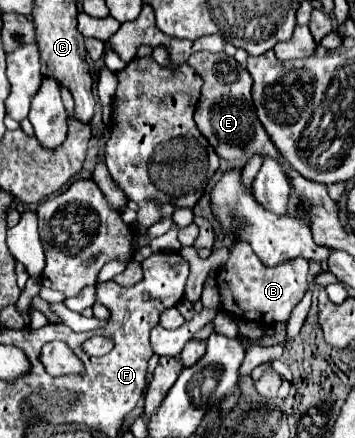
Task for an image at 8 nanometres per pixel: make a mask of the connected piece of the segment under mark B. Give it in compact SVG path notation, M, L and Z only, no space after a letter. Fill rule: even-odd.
M243 240L233 242L229 252L231 252L229 260L217 272L221 310L229 312L229 314L237 314L237 318L255 320L261 324L265 324L269 320L269 326L287 322L291 310L297 306L297 302L303 298L303 294L307 292L307 286L309 286L307 260L299 256L293 260L285 260L277 268L265 268L259 262L259 258L251 252L249 244L245 244Z

